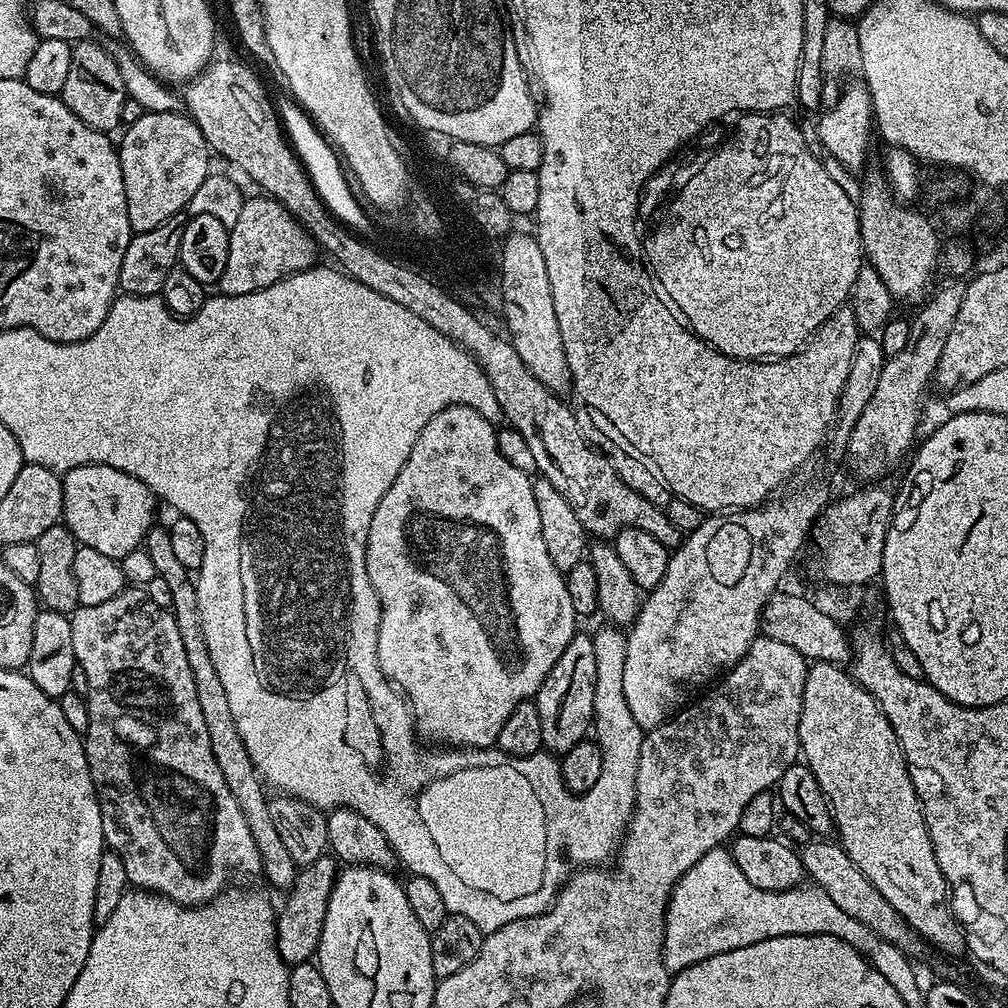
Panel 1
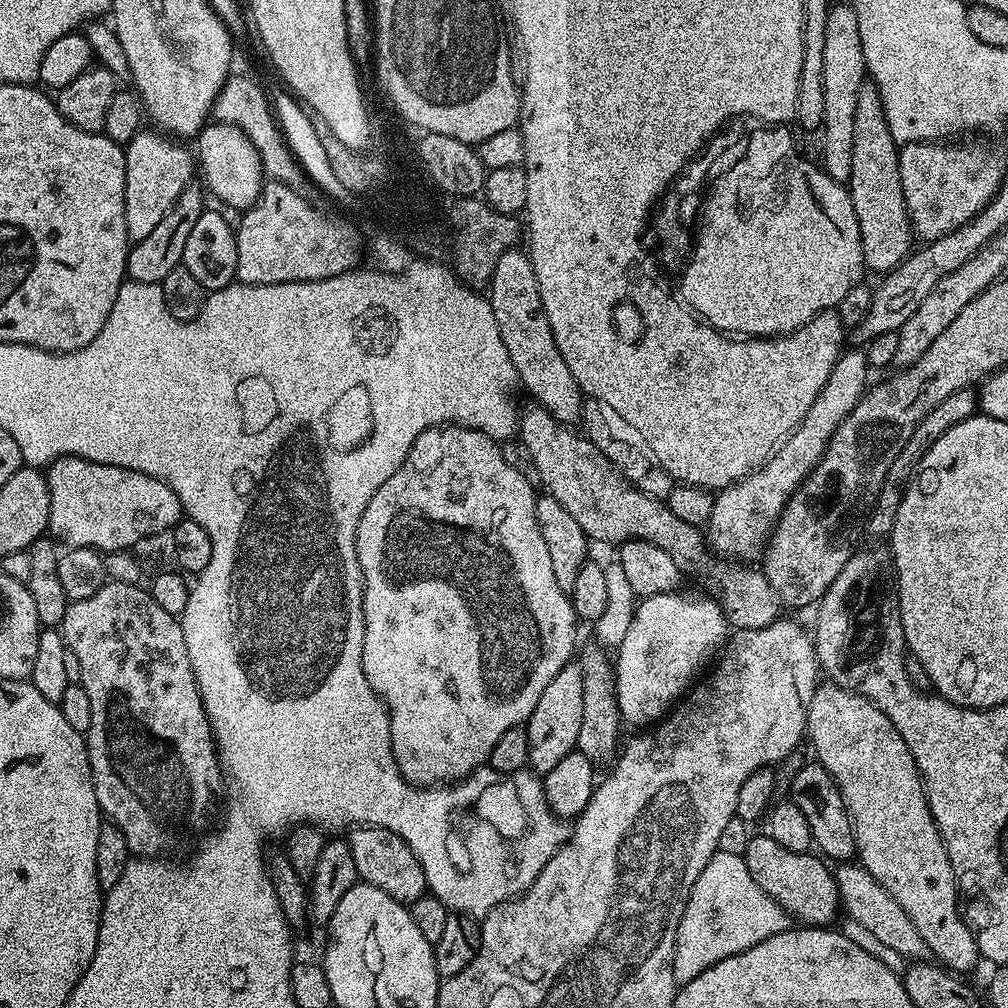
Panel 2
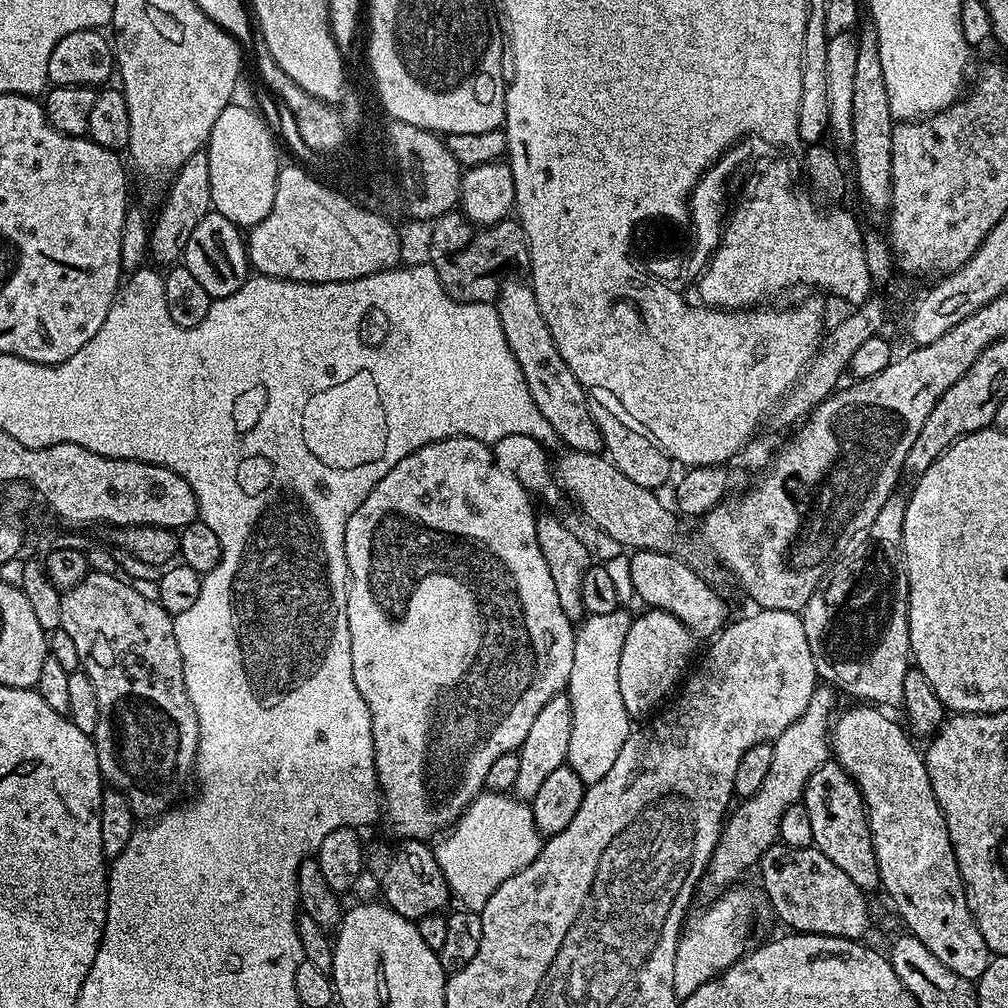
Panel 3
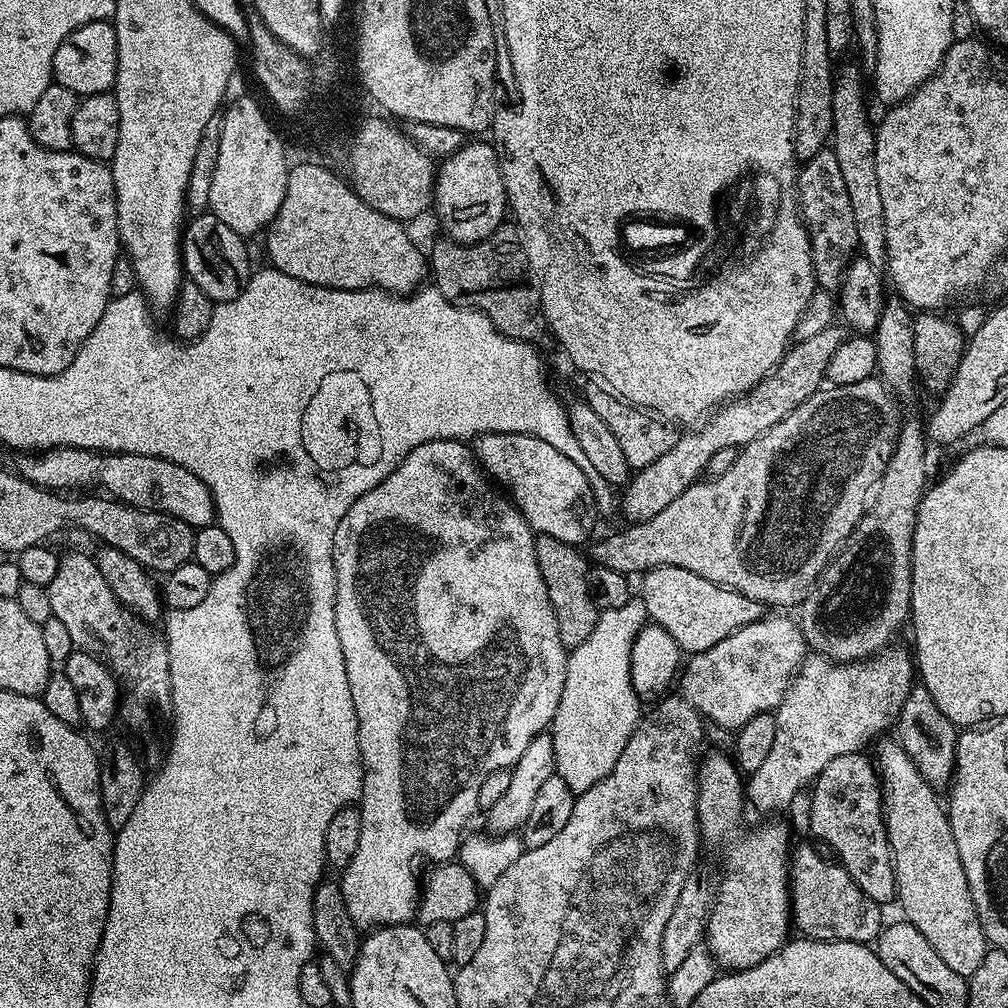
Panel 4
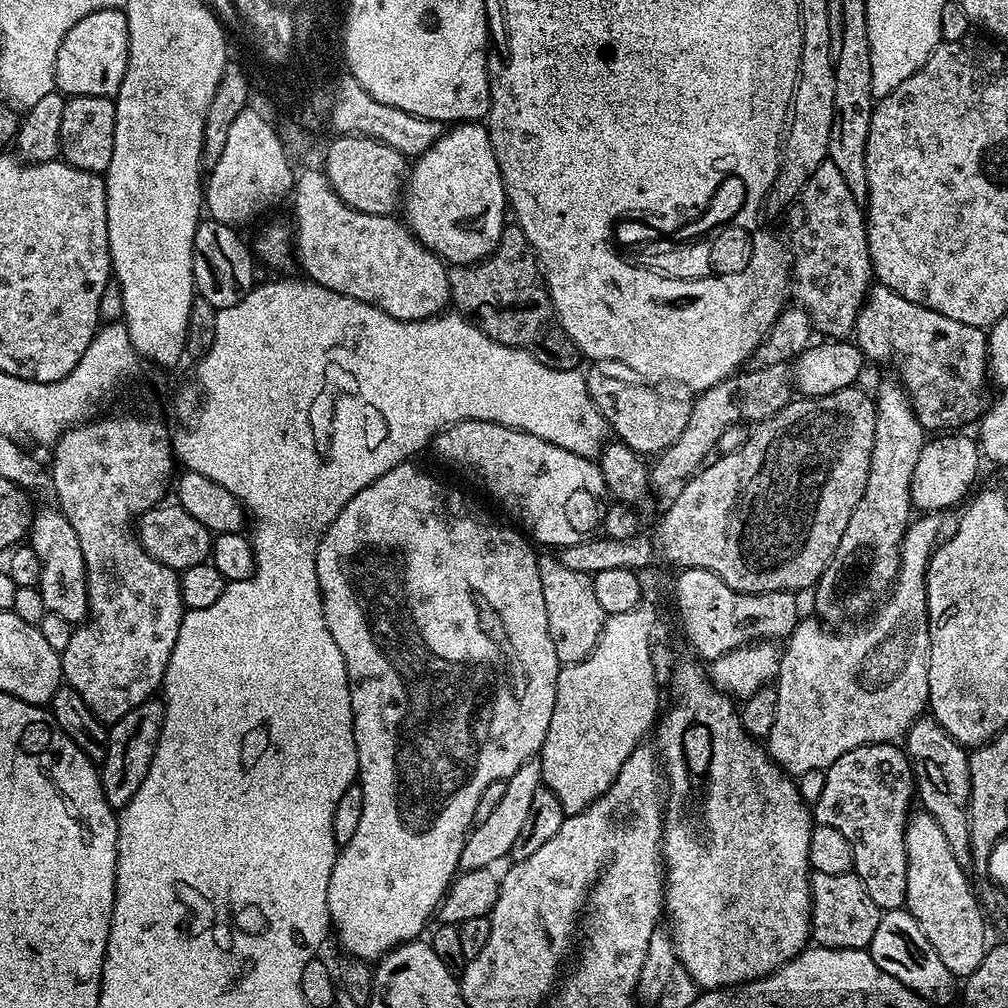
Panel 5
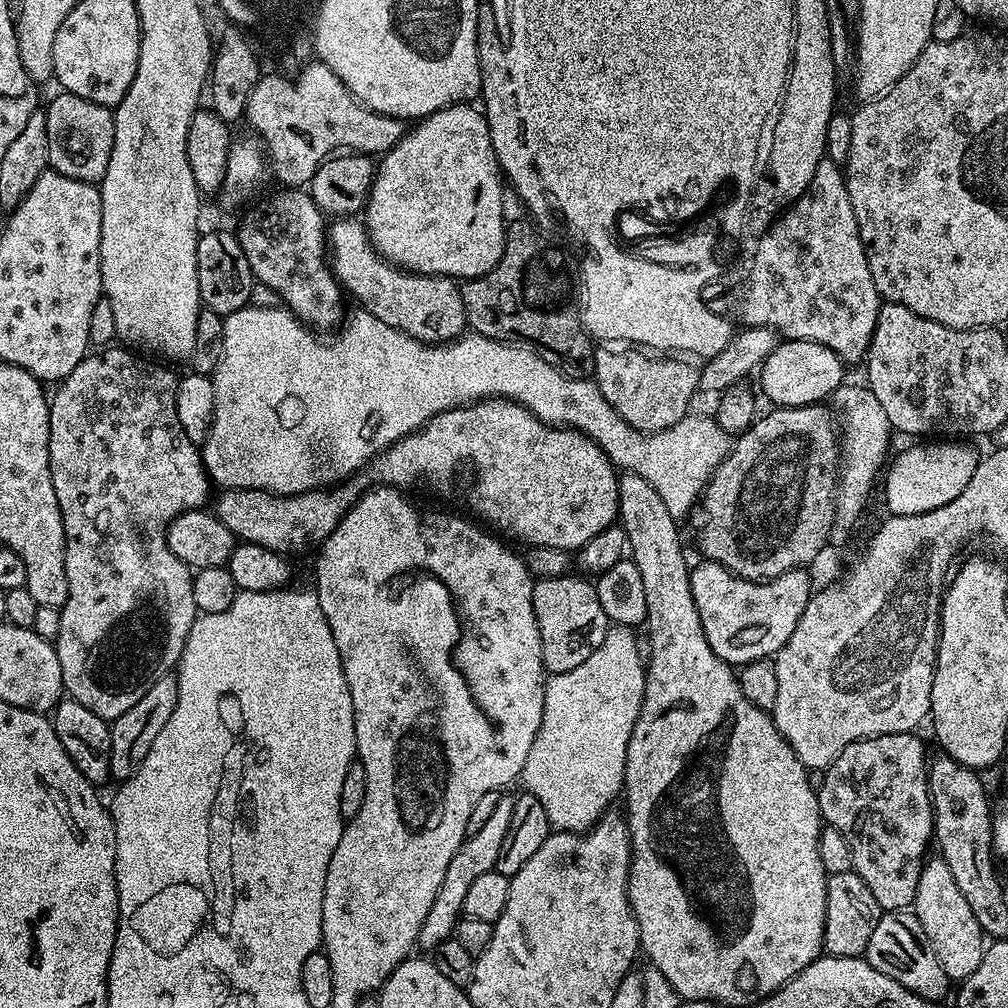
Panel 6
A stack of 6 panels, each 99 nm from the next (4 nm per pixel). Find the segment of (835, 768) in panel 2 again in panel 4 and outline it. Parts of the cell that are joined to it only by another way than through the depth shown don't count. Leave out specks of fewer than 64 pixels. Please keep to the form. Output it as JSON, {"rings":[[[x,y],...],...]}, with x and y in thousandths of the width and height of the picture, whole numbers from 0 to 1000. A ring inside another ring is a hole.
{"rings":[[[874,733],[868,742],[867,757],[877,787],[877,818],[889,864],[889,893],[897,904],[896,912],[927,938],[931,950],[946,966],[962,970],[974,958],[982,938],[964,894],[958,863],[954,863],[954,851],[950,851],[938,799],[889,733]]]}

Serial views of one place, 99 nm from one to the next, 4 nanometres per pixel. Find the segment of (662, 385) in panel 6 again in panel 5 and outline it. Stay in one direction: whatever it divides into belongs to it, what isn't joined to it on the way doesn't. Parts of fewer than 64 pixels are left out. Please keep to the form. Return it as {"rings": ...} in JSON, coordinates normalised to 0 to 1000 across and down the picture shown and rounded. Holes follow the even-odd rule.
{"rings":[[[587,363],[582,366],[583,390],[593,403],[595,410],[601,415],[604,426],[609,430],[614,439],[625,442],[636,450],[654,450],[660,448],[681,427],[681,419],[685,419],[686,400],[678,401],[675,397],[666,397],[663,393],[654,393],[650,384],[639,379],[626,381],[623,377],[614,377],[603,369],[598,369],[598,364]]]}

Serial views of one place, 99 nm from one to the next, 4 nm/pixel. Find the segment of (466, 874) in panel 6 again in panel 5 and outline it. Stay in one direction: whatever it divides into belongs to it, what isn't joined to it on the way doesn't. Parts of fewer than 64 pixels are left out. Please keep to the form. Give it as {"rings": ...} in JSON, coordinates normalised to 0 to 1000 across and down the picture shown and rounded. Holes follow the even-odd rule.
{"rings":[[[535,753],[523,754],[510,768],[502,774],[502,788],[494,796],[494,801],[482,812],[482,815],[471,818],[460,832],[456,848],[456,865],[465,865],[475,861],[488,861],[491,853],[503,850],[510,839],[510,831],[514,831],[518,818],[522,816],[524,805],[530,792],[530,784],[538,781]]]}

